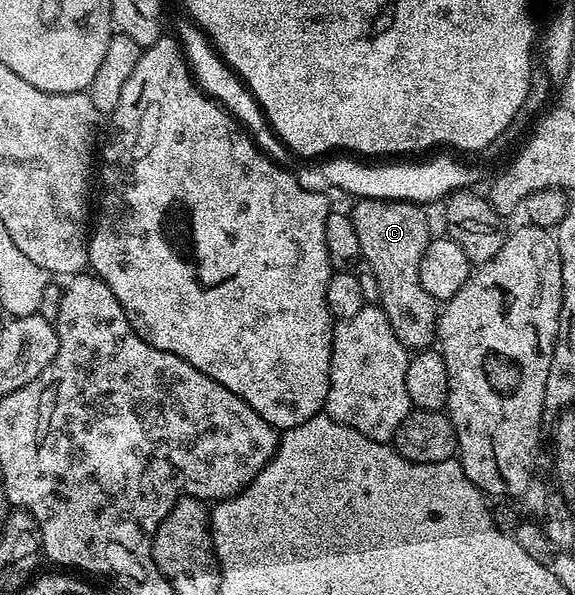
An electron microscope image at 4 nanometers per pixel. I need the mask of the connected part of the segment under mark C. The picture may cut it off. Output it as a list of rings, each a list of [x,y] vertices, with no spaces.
[[[357,199],[353,204],[356,205],[350,208],[350,215],[358,234],[360,255],[376,279],[376,292],[380,295],[378,306],[386,318],[390,318],[390,326],[394,326],[394,338],[398,338],[398,342],[402,342],[402,346],[412,354],[433,347],[438,340],[438,301],[422,290],[420,277],[422,254],[426,254],[430,239],[428,216],[423,212],[425,209],[419,203],[400,200]]]

